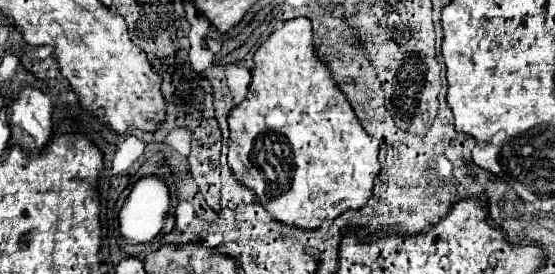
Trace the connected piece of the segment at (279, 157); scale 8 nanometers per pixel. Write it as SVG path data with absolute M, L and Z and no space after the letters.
M294 18L284 22L284 26L280 30L274 30L270 34L270 38L258 48L258 52L254 54L254 70L252 70L252 84L248 88L248 96L242 104L238 104L230 116L228 116L228 126L230 126L230 144L228 144L228 166L234 174L234 178L238 178L240 184L244 184L246 188L252 188L258 202L264 206L264 210L268 210L268 214L272 214L272 218L276 218L276 222L282 222L286 226L296 226L302 230L316 230L324 220L334 220L338 218L342 212L346 210L360 210L366 206L368 198L372 196L372 186L374 186L374 178L380 174L380 162L378 162L378 142L376 138L368 136L360 122L356 120L356 114L352 110L352 106L348 104L348 100L344 98L344 94L336 88L328 68L318 60L316 50L312 46L312 28L310 28L310 20L308 18Z

